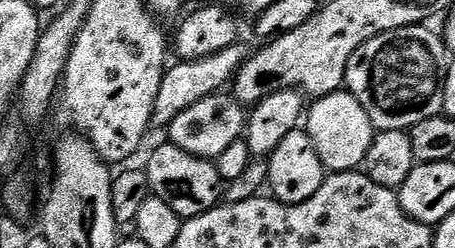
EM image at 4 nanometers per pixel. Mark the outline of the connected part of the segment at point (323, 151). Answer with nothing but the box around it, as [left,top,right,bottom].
[303,91,375,173]

